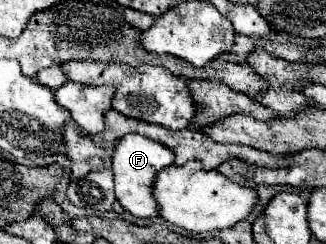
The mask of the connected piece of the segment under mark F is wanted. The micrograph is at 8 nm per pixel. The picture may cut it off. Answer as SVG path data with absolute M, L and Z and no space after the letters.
M138 133L122 137L122 141L114 145L114 157L112 157L116 199L120 201L120 205L134 217L154 217L156 215L156 203L152 197L154 177L162 167L168 167L172 161L174 153L170 149L164 149L164 145L156 141L150 141Z

